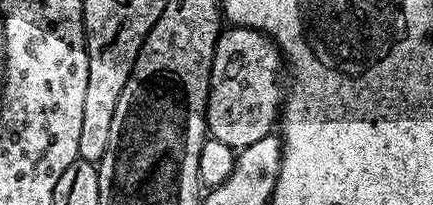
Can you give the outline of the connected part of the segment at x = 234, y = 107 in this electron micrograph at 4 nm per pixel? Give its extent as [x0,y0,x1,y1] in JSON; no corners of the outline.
[206,26,282,152]

